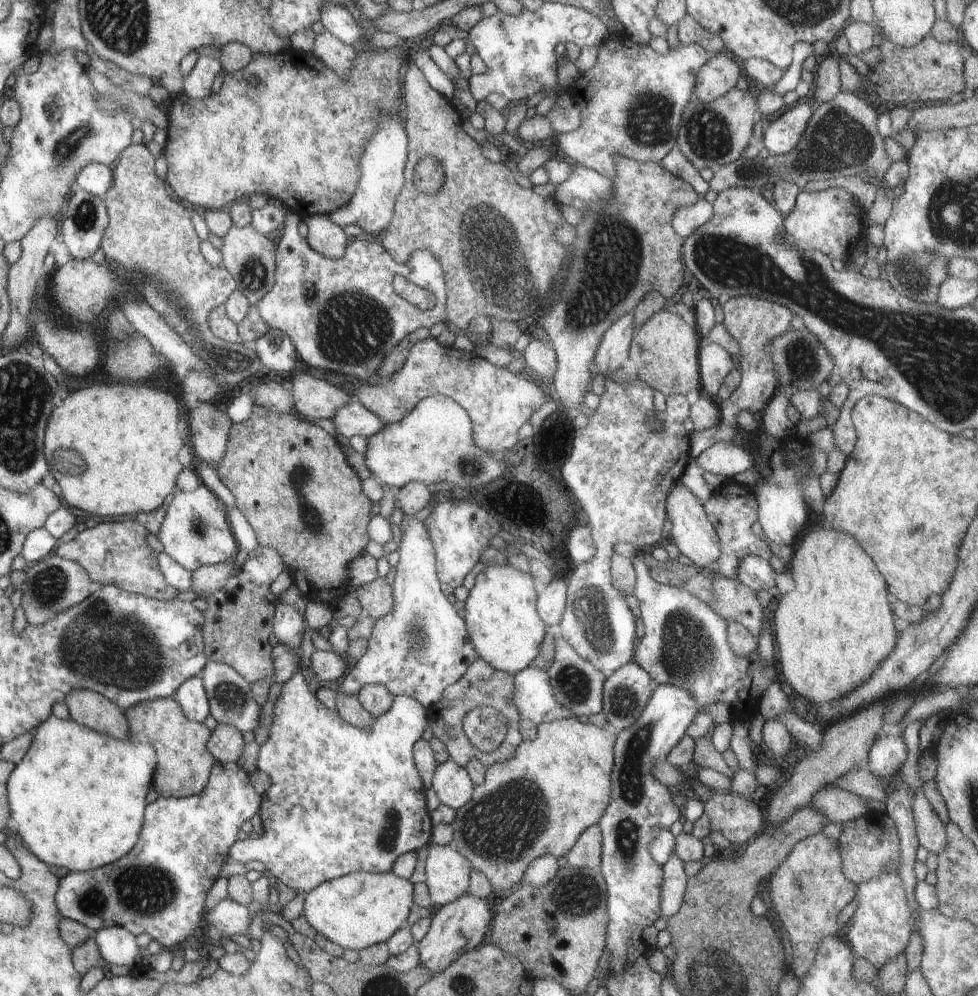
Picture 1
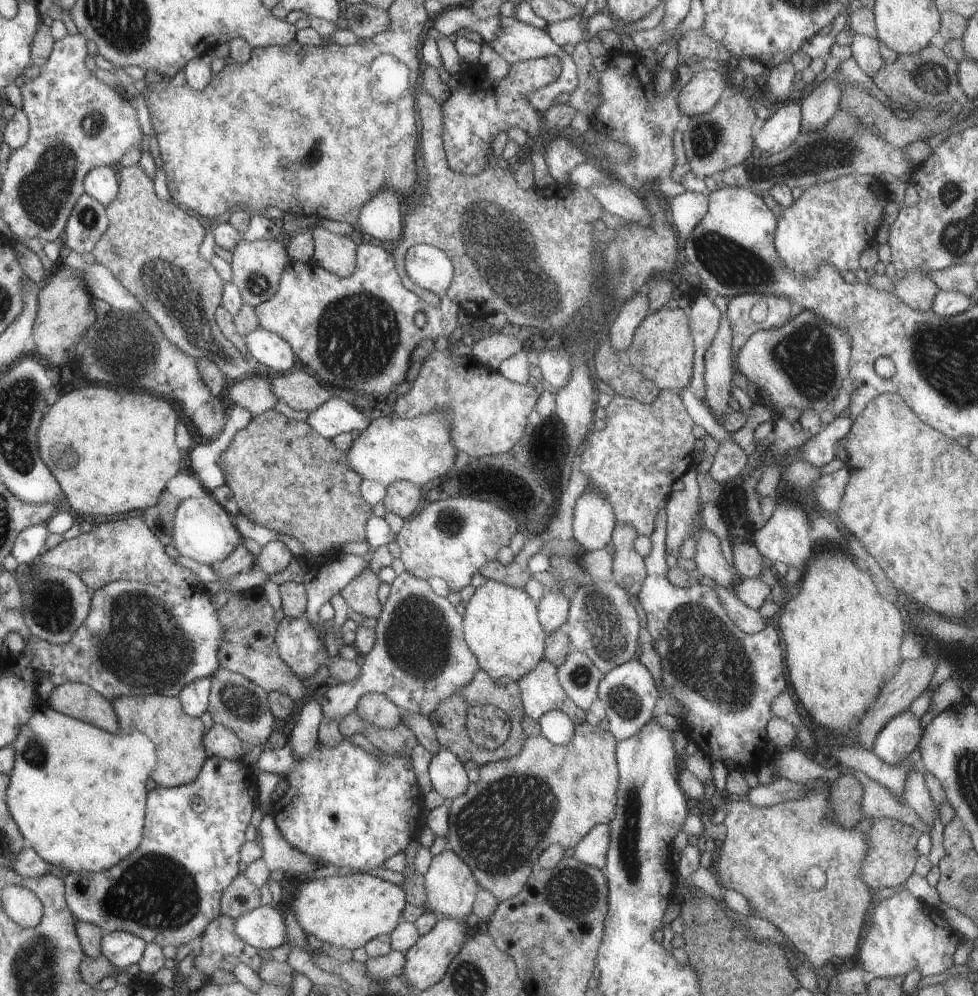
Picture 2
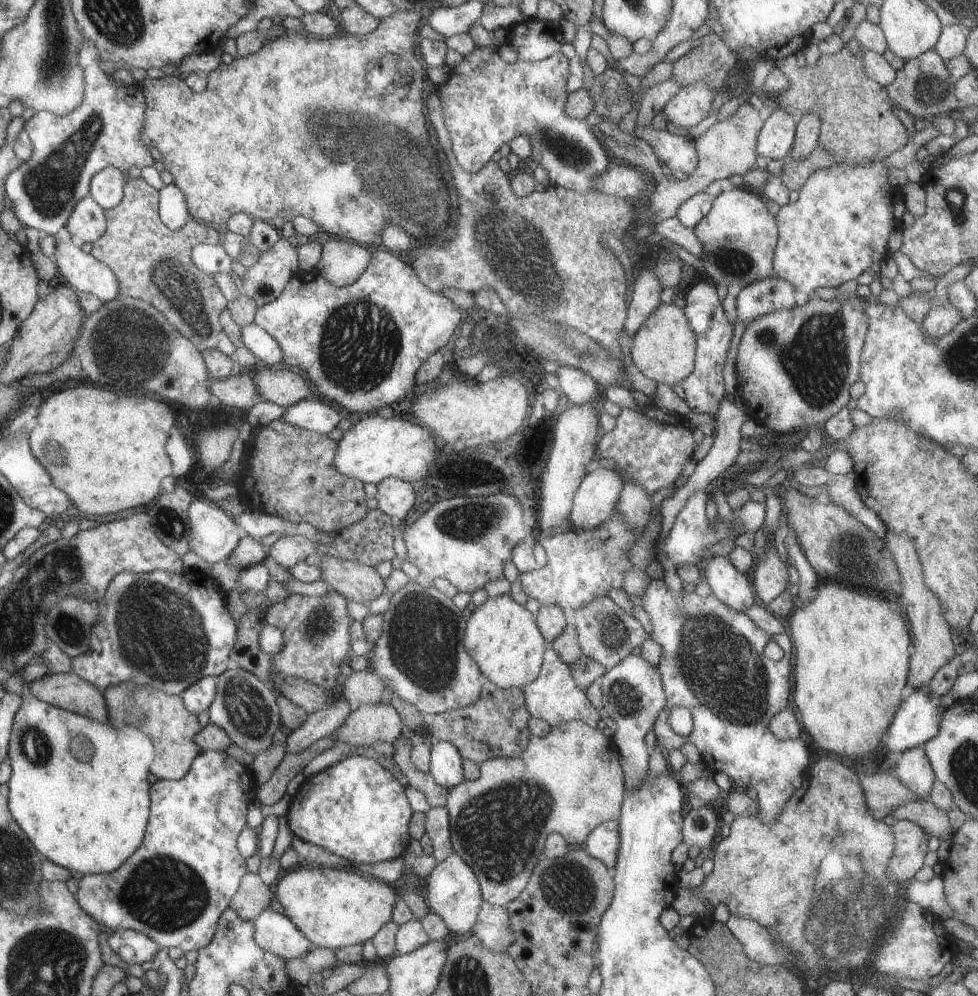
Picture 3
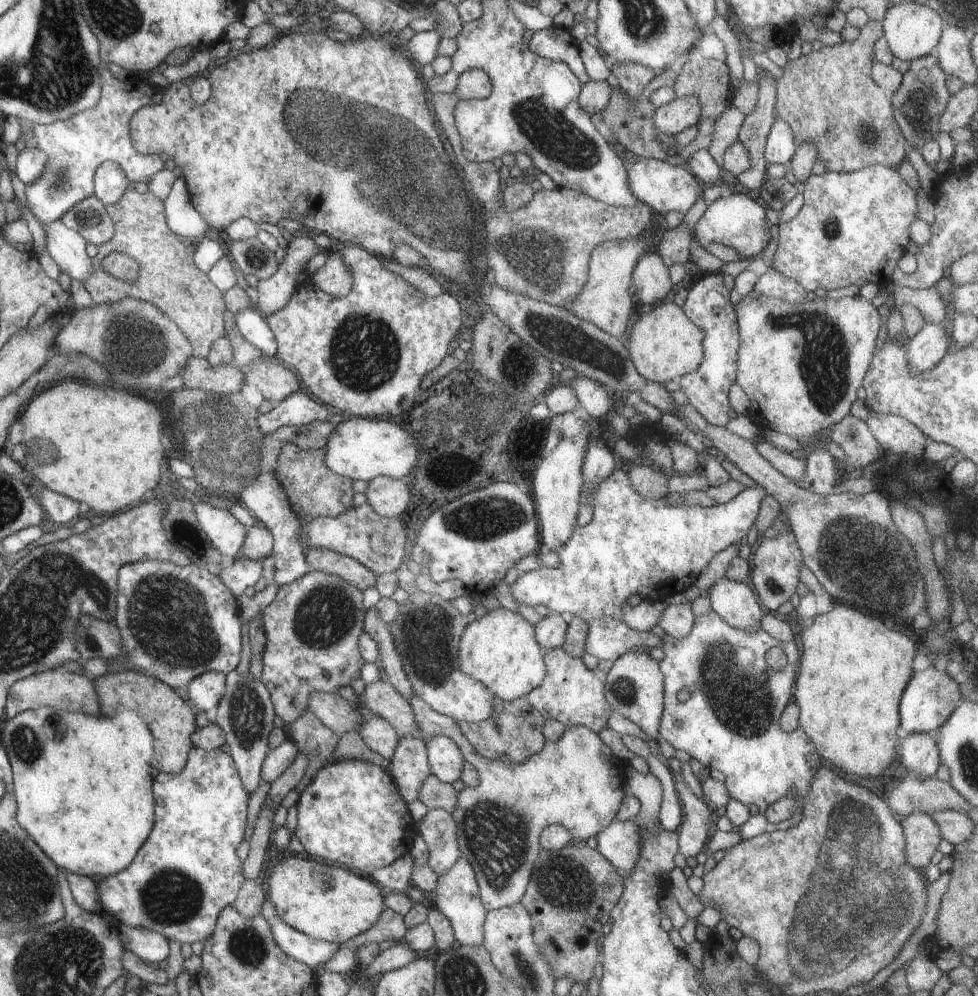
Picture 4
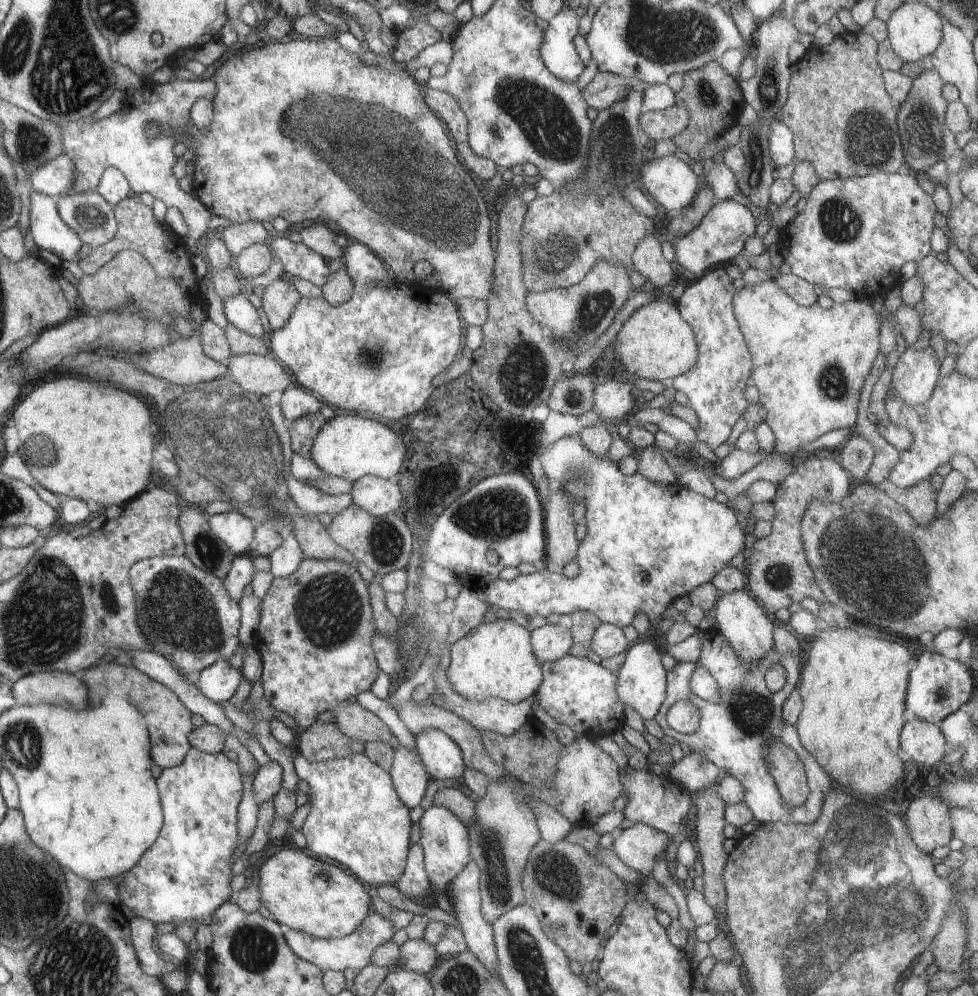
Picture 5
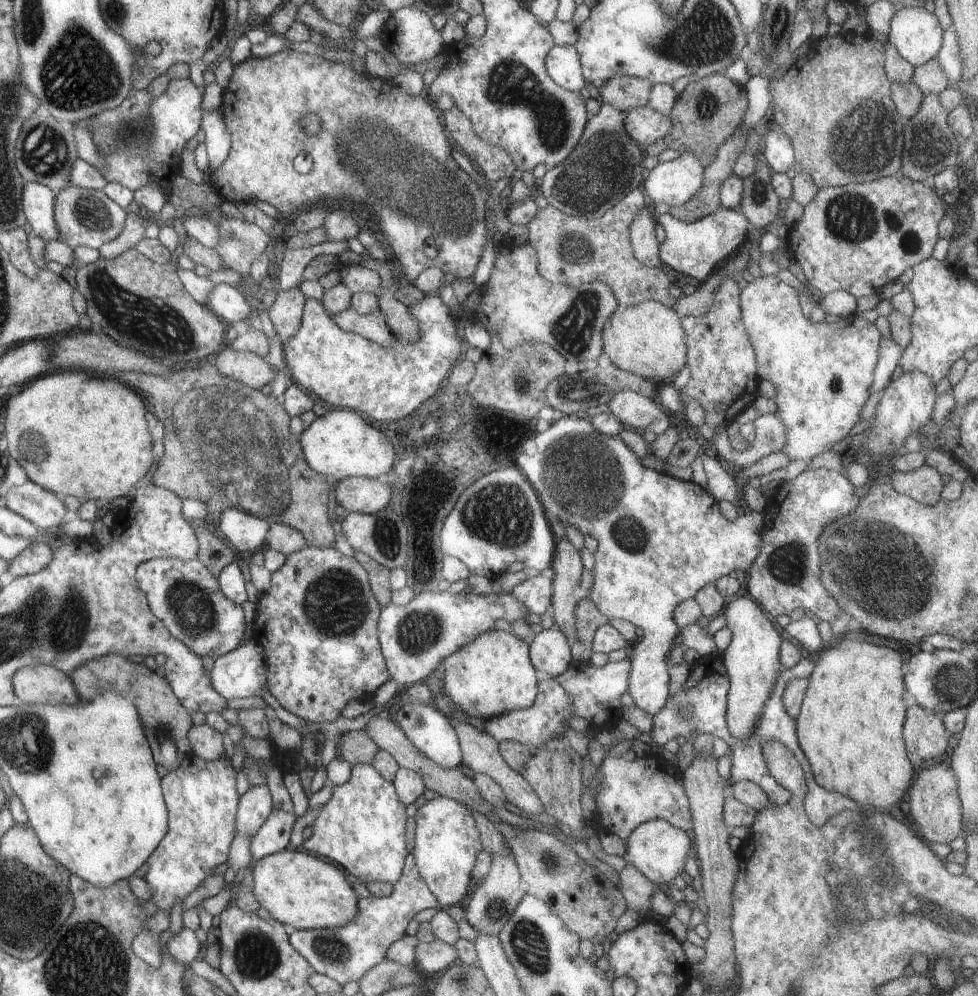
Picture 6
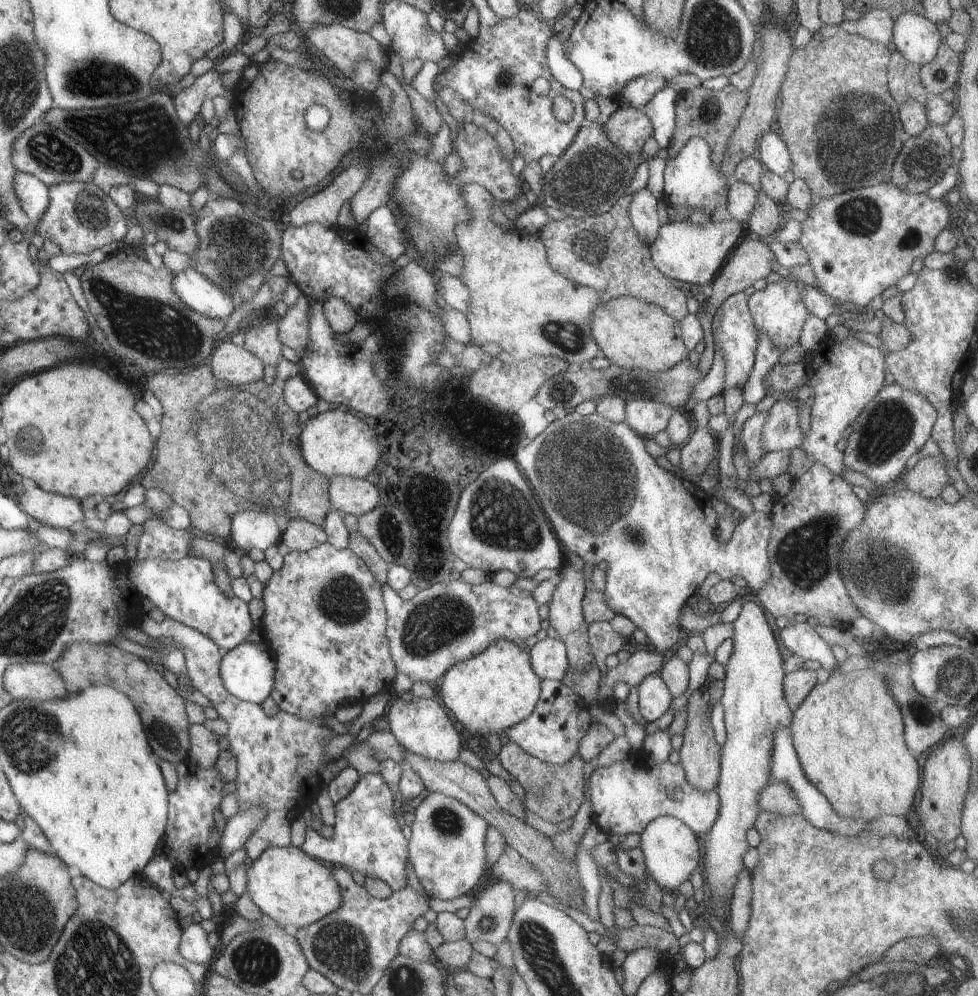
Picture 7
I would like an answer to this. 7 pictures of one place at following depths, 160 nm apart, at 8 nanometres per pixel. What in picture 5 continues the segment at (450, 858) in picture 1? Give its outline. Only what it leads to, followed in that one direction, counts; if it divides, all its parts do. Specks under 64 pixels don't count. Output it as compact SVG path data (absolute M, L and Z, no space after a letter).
M472 860L449 886L447 897L454 906L454 916L461 924L460 930L465 936L468 950L475 955L477 959L492 975L498 975L499 978L499 960L497 959L495 945L495 931L491 922L484 918L482 910L482 883L480 882L481 868Z

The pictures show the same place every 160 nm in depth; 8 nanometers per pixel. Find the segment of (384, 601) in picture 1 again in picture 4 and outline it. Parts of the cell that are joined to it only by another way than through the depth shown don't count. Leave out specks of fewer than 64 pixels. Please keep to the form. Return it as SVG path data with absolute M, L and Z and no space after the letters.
M312 548L306 554L306 561L311 571L320 570L326 574L334 574L344 582L351 583L360 591L376 586L377 575L370 568L348 556L337 554L326 548Z

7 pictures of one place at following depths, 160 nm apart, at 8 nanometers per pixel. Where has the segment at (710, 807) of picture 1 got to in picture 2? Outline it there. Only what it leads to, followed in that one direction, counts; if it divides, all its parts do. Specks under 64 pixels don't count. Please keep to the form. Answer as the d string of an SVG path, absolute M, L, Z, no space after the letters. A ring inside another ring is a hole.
M816 779L814 788L800 798L790 802L780 802L770 807L760 807L750 804L748 800L725 799L721 808L726 813L726 840L720 851L716 852L713 869L718 883L724 890L734 890L746 898L752 912L759 918L768 920L777 930L782 932L787 943L792 945L792 951L802 957L808 967L826 966L828 962L844 962L856 959L860 934L875 897L862 879L862 862L868 851L868 836L855 829L844 829L836 823L823 820L823 814L830 812L831 784ZM810 868L819 868L826 874L827 882L824 888L816 890L807 887L806 872Z

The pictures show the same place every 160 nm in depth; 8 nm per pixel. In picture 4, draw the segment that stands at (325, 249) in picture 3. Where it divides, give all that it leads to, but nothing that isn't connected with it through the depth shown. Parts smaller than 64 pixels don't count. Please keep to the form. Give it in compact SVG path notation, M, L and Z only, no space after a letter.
M336 245L328 251L328 260L309 280L333 298L341 298L351 292L353 277L341 257L340 246Z

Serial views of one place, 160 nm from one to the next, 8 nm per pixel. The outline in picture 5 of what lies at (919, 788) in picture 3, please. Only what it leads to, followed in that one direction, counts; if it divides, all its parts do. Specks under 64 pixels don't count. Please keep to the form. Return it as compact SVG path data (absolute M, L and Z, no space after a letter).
M915 717L901 730L900 746L908 764L926 764L932 766L942 762L949 752L947 738L941 733L937 723Z

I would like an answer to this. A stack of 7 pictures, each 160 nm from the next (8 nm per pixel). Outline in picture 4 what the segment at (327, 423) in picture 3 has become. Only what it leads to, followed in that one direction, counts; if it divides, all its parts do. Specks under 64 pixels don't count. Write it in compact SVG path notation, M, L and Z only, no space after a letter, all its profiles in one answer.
M298 391L275 404L268 414L260 414L260 430L268 435L282 426L306 426L312 422L326 422L335 413L339 411L332 406L320 404L308 394Z

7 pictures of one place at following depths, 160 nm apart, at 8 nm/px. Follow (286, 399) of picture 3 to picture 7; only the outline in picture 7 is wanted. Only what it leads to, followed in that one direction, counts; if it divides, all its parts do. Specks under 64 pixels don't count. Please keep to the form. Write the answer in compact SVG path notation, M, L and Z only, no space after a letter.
M229 338L223 339L210 360L212 374L232 385L248 385L262 379L262 360L244 345L232 344Z

